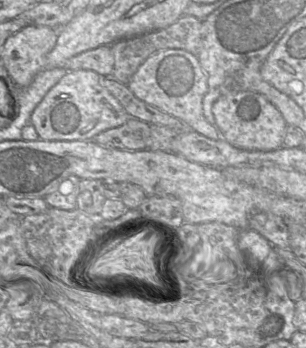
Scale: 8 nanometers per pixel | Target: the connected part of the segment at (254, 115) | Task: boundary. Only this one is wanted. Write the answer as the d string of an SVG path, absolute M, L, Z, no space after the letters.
M252 91L228 93L214 102L212 110L224 140L236 148L272 151L284 144L287 123L281 112L262 94Z

